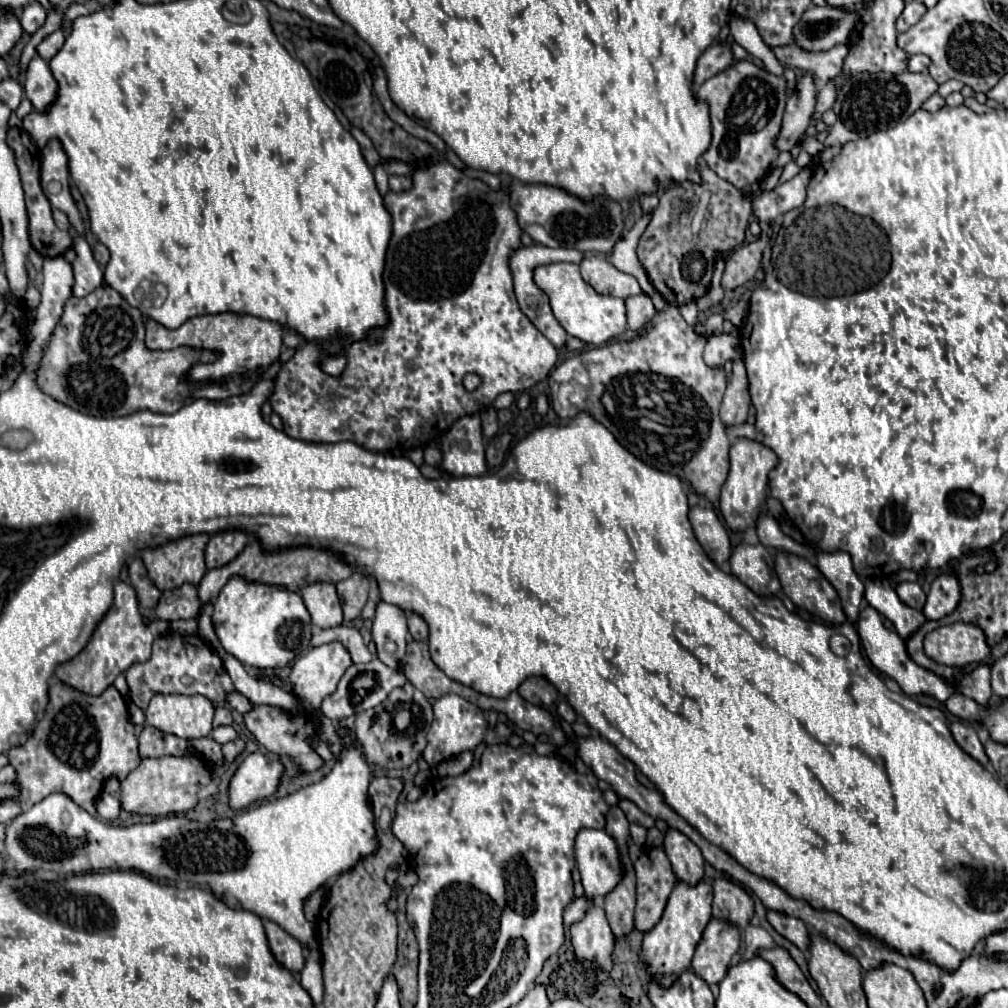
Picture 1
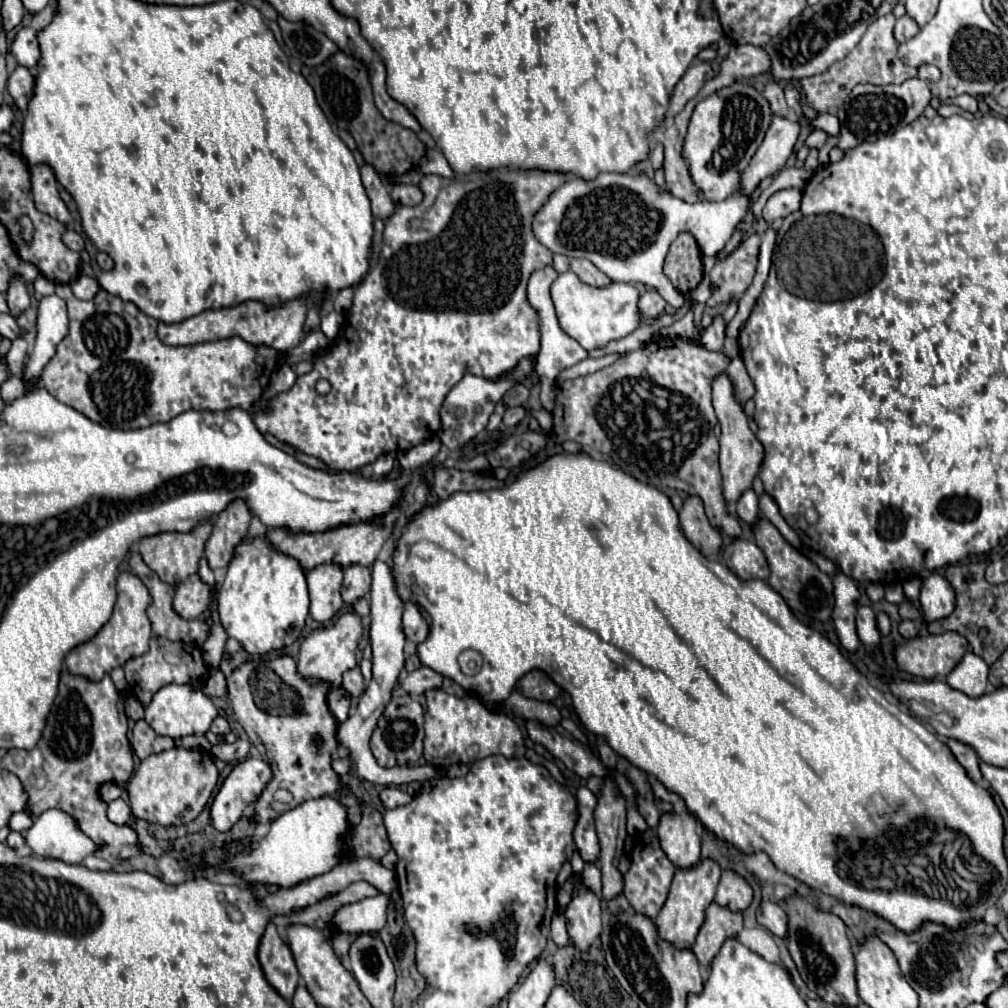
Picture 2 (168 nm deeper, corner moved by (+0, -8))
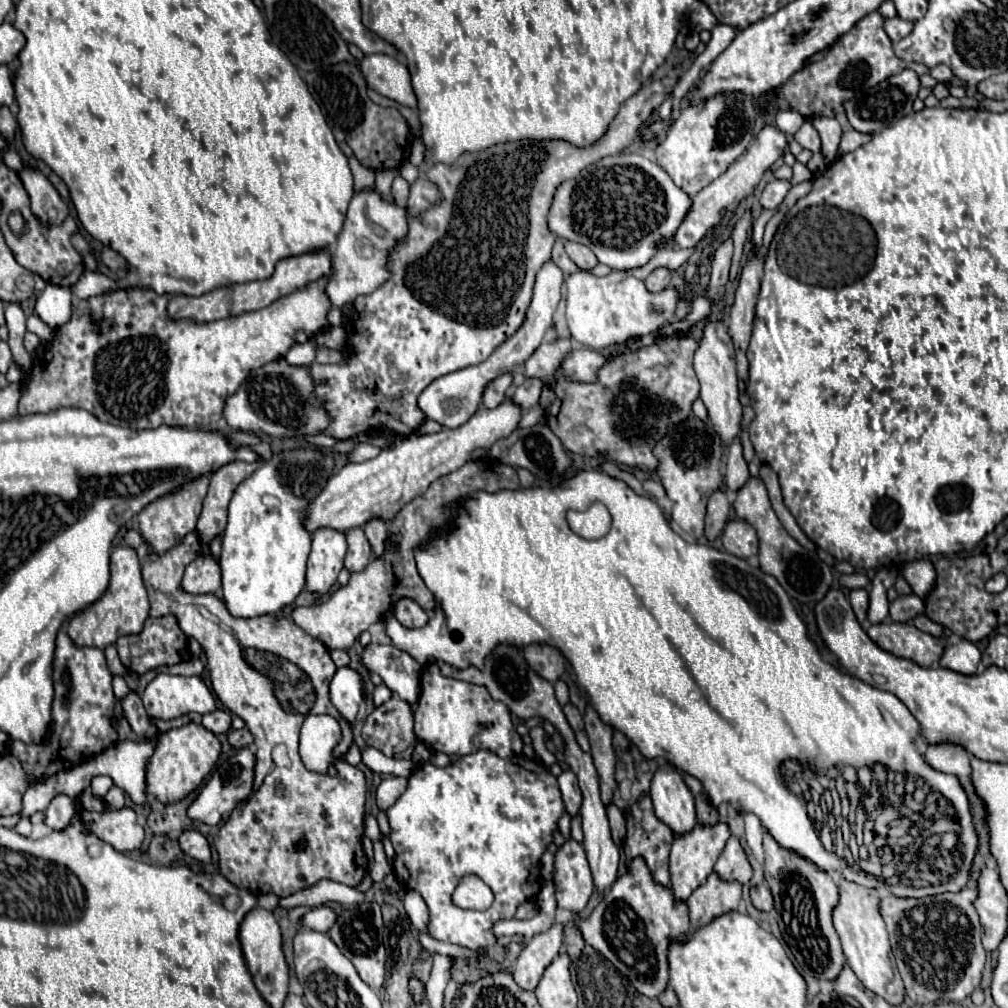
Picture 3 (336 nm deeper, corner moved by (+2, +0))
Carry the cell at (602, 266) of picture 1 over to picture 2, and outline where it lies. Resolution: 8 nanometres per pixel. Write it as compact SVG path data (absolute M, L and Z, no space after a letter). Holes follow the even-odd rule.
M571 259L571 271L587 285L593 285L593 287L603 287L603 285L609 285L611 279L601 273L589 259Z

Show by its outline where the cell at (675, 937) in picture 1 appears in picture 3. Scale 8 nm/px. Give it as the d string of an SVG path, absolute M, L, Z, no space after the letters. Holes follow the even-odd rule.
M719 823L715 827L695 825L695 829L691 833L681 835L673 841L671 857L669 857L669 869L671 869L671 891L675 895L675 901L685 903L697 887L705 885L705 881L713 873L713 867L715 867L721 851L725 849L725 843L729 837L731 837L729 827L725 823Z

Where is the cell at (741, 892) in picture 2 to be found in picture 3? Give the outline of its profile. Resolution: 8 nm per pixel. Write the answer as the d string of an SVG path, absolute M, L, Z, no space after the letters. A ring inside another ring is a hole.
M735 835L729 839L729 843L725 845L721 857L717 859L715 873L719 875L721 881L737 881L741 885L749 883L753 871L751 871L751 865L747 861L747 857L745 857L745 851L739 845Z

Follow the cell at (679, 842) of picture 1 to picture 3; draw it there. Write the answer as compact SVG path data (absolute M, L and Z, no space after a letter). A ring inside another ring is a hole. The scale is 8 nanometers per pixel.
M659 769L651 781L651 801L655 815L675 835L685 835L697 825L695 801L681 775L673 769Z

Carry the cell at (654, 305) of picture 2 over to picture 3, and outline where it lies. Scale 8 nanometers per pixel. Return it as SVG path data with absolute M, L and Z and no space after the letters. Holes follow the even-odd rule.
M655 269L647 279L645 279L645 285L647 285L647 291L651 293L659 293L663 291L671 281L671 271L667 269Z

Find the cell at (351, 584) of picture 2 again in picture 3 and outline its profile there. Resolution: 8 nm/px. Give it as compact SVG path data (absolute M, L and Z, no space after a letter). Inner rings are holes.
M357 529L357 531L349 531L347 535L347 557L345 557L345 569L349 573L359 573L363 571L371 559L373 559L373 553L371 553L371 547L369 547L369 541L365 539L365 533L363 529Z

